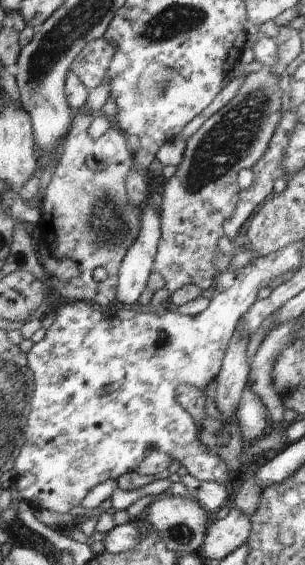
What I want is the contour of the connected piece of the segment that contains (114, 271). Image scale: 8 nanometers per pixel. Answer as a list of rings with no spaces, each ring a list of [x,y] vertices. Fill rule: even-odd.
[[[85,108],[74,112],[74,114],[73,128],[64,142],[58,164],[48,188],[45,190],[45,197],[41,206],[41,218],[36,233],[41,242],[50,248],[54,258],[58,258],[58,260],[72,259],[79,264],[81,270],[80,276],[74,278],[68,284],[60,283],[60,280],[47,276],[46,282],[49,288],[58,291],[66,298],[72,297],[76,301],[88,301],[94,306],[106,309],[117,300],[119,272],[123,260],[130,248],[133,247],[141,231],[143,209],[131,205],[127,196],[127,180],[135,164],[133,161],[134,152],[132,152],[127,142],[128,135],[115,124],[111,125],[101,137],[94,140],[90,136],[88,124],[91,123],[96,114],[87,111]],[[98,266],[103,267],[108,274],[108,278],[101,283],[92,278],[92,272]]]

